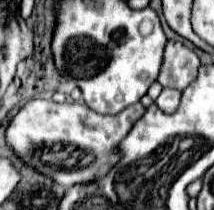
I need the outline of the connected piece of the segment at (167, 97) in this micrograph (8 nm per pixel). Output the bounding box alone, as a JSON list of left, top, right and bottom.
[155,89,181,113]

